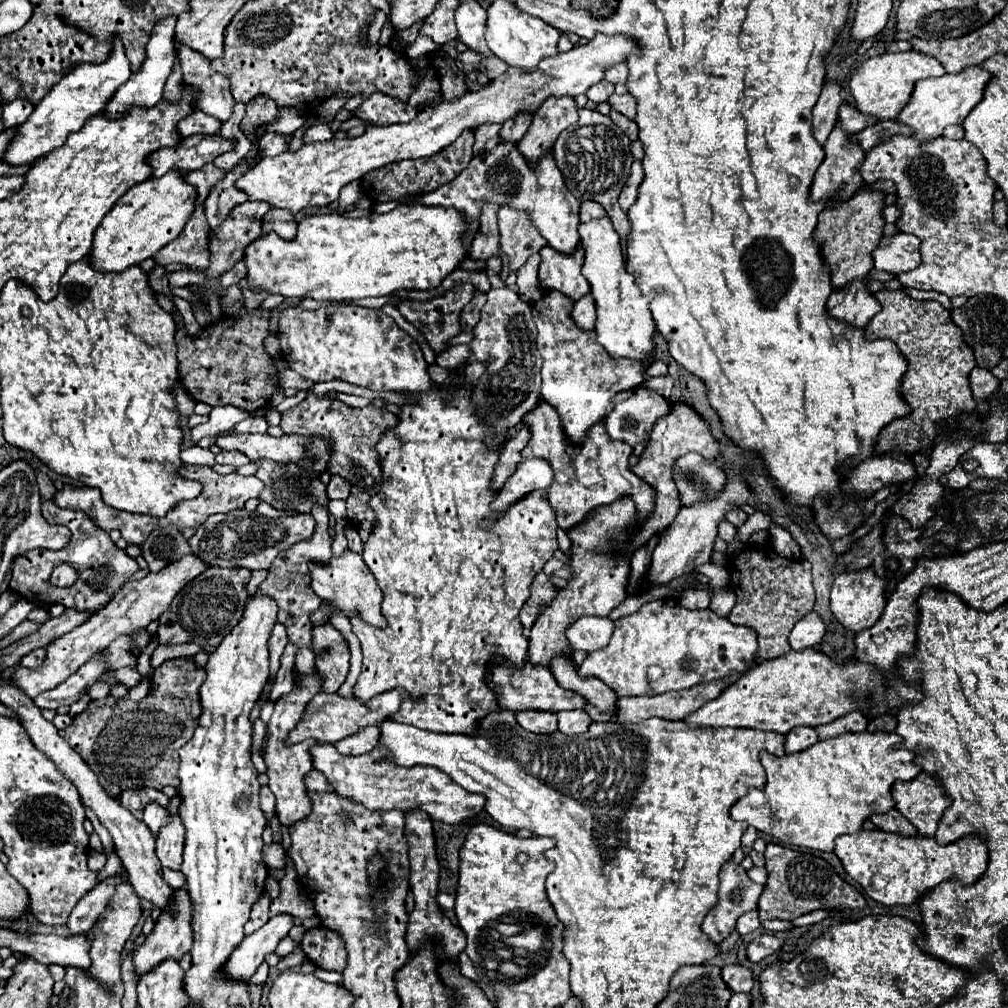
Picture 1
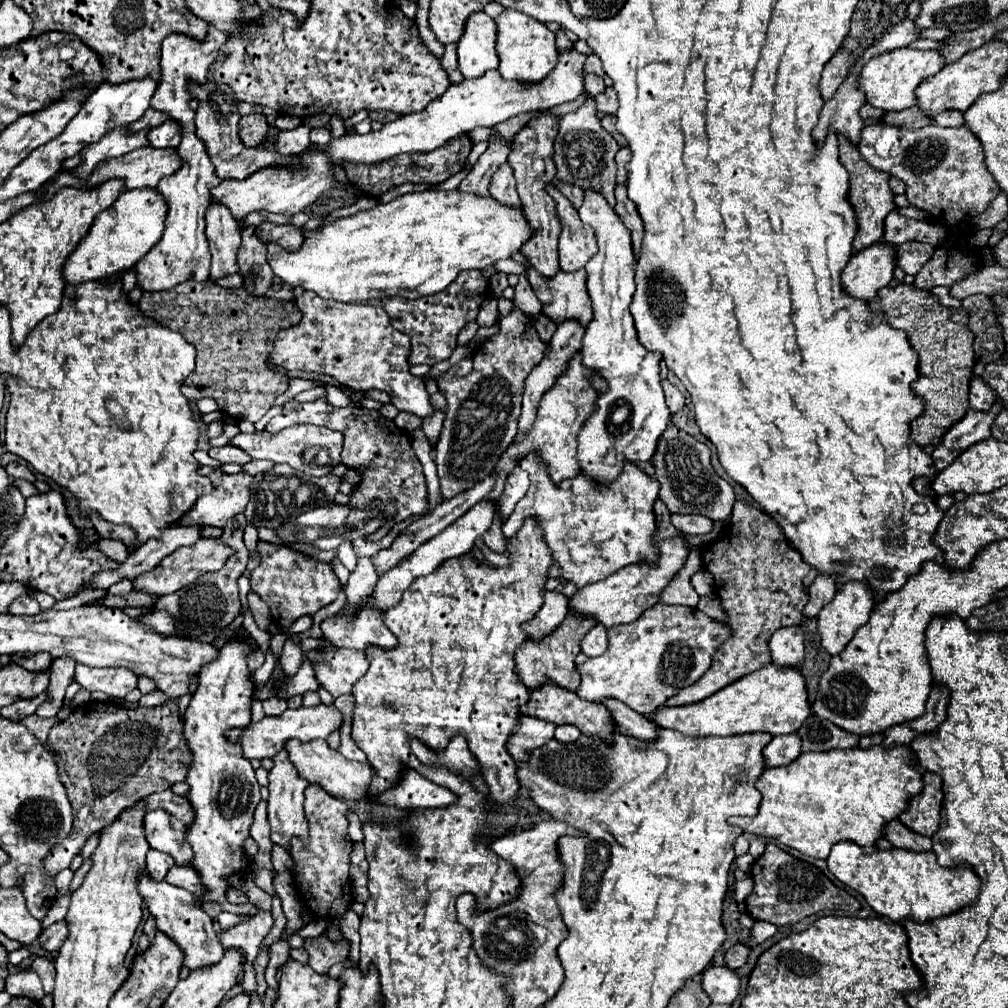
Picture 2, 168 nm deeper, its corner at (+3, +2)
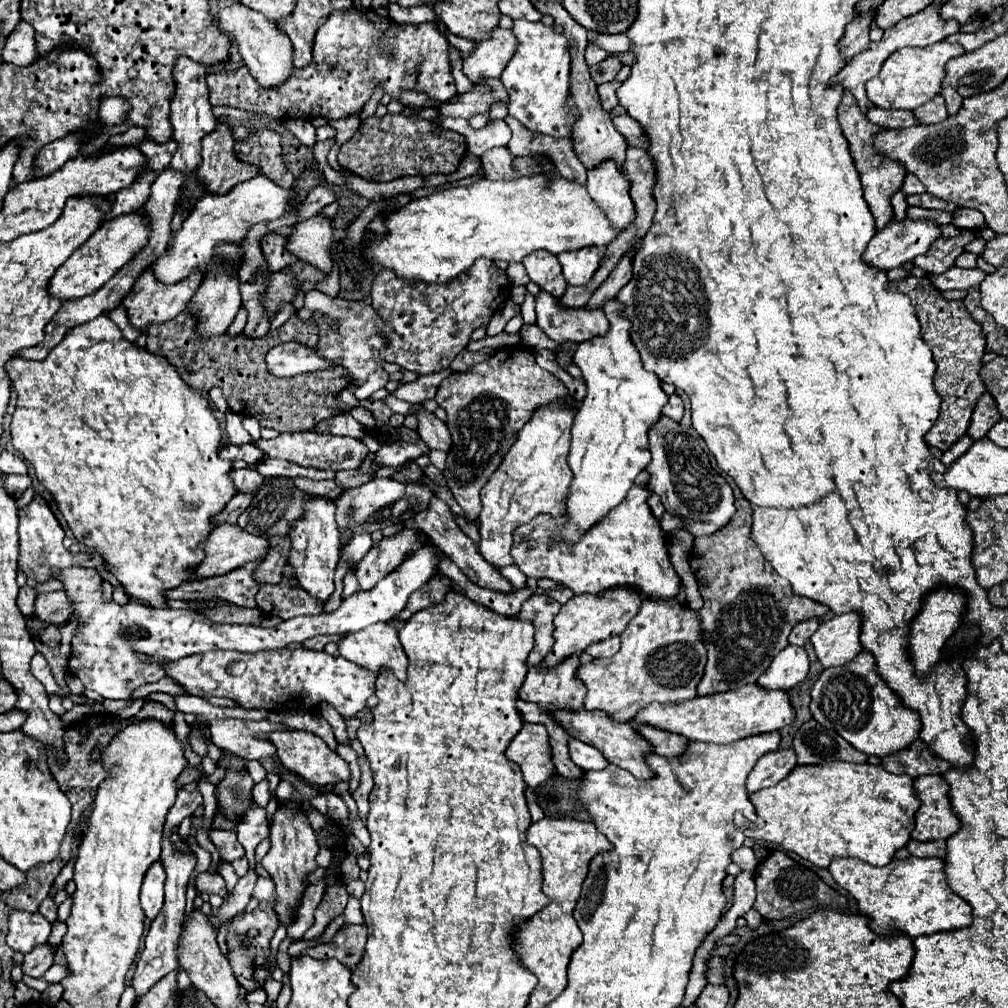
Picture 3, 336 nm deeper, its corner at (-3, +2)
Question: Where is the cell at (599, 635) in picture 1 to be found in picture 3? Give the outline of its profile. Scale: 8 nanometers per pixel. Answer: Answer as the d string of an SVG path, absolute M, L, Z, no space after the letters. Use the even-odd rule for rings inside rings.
M612 636L598 644L590 644L590 648L586 648L586 654L590 654L592 658L608 658L614 656L618 650L620 650L620 638Z

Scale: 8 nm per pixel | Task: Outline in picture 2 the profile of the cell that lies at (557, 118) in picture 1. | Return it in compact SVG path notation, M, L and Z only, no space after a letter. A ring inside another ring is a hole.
M540 112L538 116L534 116L528 126L524 126L516 138L514 138L514 148L508 154L508 164L514 170L514 178L516 178L516 188L522 200L522 208L524 214L530 220L530 226L534 228L534 236L522 246L522 254L526 258L526 266L532 266L540 272L540 276L552 278L556 276L556 272L560 270L558 266L558 236L560 236L560 222L556 216L556 202L552 200L552 196L548 196L546 186L554 182L556 176L556 164L544 164L544 160L552 158L554 152L554 138L556 138L556 116Z

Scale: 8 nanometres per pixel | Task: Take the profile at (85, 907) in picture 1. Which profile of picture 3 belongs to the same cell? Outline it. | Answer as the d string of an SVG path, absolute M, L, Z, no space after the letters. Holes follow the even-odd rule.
M48 942L34 948L34 952L28 952L24 956L24 962L22 962L24 974L28 974L32 978L40 978L54 964L54 956L56 956L56 946L48 944Z

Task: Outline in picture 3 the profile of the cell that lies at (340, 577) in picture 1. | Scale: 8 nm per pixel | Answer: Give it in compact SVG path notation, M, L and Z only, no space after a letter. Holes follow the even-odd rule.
M374 624L370 628L344 634L338 640L340 656L378 672L382 666L394 670L398 680L406 680L408 658L392 624Z

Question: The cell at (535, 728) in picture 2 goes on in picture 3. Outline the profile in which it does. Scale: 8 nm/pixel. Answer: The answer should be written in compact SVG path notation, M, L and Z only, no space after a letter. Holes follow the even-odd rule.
M526 722L506 750L506 756L522 768L528 788L540 786L554 774L552 748L548 740L550 738L544 724Z

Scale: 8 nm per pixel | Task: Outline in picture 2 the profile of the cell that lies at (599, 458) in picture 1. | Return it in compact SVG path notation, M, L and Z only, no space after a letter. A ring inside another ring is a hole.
M526 456L520 462L520 468L528 472L530 488L504 522L504 538L514 540L524 522L532 518L542 528L544 540L552 550L552 560L562 570L560 578L572 582L576 588L584 588L624 566L638 562L656 564L660 552L652 540L656 532L652 504L658 498L658 480L650 478L630 462L624 466L620 478L606 488L586 480L582 474L554 486L552 480L548 480L544 462L536 456Z

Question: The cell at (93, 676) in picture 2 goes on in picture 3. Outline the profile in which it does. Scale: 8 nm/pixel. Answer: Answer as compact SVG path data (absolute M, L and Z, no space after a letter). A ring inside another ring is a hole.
M426 544L406 558L394 572L382 578L372 590L356 592L342 600L340 608L334 612L322 612L316 616L296 616L282 622L276 628L262 628L252 624L212 624L198 612L190 610L172 610L172 608L146 608L142 604L118 606L116 602L102 602L102 580L94 568L74 566L54 576L64 582L64 590L74 604L74 614L80 618L80 626L72 638L72 654L68 668L76 674L84 688L98 692L102 698L118 700L130 698L136 688L148 682L158 682L164 678L162 664L172 662L184 656L210 652L210 650L238 650L238 652L260 652L270 648L288 648L302 644L306 638L320 634L346 634L362 630L376 622L392 622L398 612L406 606L406 600L412 592L422 588L434 572L438 572L444 552L438 546ZM144 652L152 654L152 662L142 662L134 654Z

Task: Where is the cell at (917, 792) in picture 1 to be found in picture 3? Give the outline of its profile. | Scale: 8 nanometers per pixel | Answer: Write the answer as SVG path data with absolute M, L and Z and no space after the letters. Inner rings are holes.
M928 774L914 780L914 788L922 800L916 816L912 838L920 842L946 840L960 830L960 820L952 814L948 800L948 782L940 774Z

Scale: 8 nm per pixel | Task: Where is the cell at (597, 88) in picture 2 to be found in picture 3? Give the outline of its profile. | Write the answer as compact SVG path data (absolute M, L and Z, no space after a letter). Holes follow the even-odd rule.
M612 56L612 58L606 58L602 64L592 66L590 74L592 74L596 84L606 84L606 82L612 82L616 78L618 70L620 70L620 62L618 62L618 58Z

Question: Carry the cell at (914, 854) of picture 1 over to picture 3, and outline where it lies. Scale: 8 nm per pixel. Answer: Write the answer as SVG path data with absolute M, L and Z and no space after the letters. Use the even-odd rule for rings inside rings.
M834 858L828 870L838 886L846 888L858 900L860 912L874 918L874 924L870 920L870 926L878 934L890 934L900 928L904 934L916 938L942 930L958 930L972 922L970 904L948 886L942 860L938 858L894 858L882 868L866 864L858 858Z

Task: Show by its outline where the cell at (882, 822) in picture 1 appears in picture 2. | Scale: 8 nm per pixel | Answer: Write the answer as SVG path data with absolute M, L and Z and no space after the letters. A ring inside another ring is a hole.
M894 820L892 824L888 824L884 836L896 848L904 848L904 850L912 850L912 852L928 852L928 850L932 850L932 840L930 838L924 838L924 836L908 830L900 820Z

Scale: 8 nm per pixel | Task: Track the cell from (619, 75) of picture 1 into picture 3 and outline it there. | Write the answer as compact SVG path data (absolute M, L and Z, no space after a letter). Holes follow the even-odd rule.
M588 44L588 48L586 48L586 62L588 62L590 66L592 66L592 64L600 64L606 56L608 56L606 50L602 50L602 48L596 46L596 44Z

